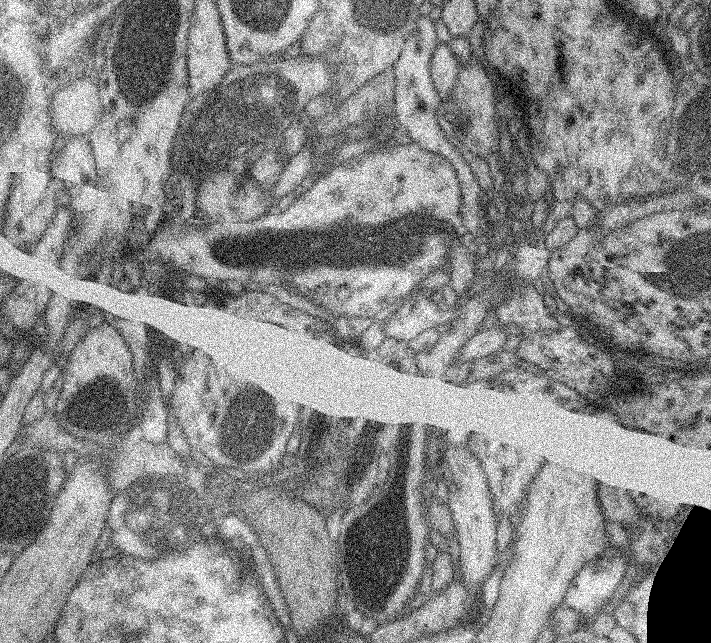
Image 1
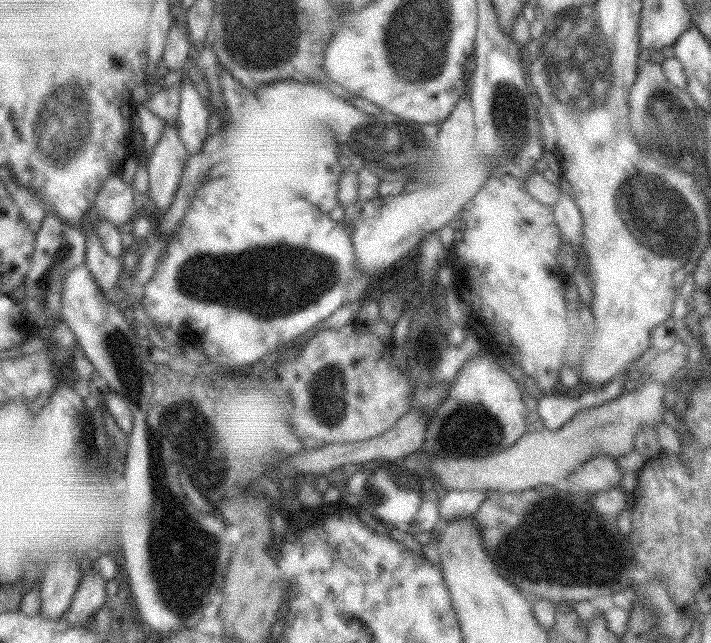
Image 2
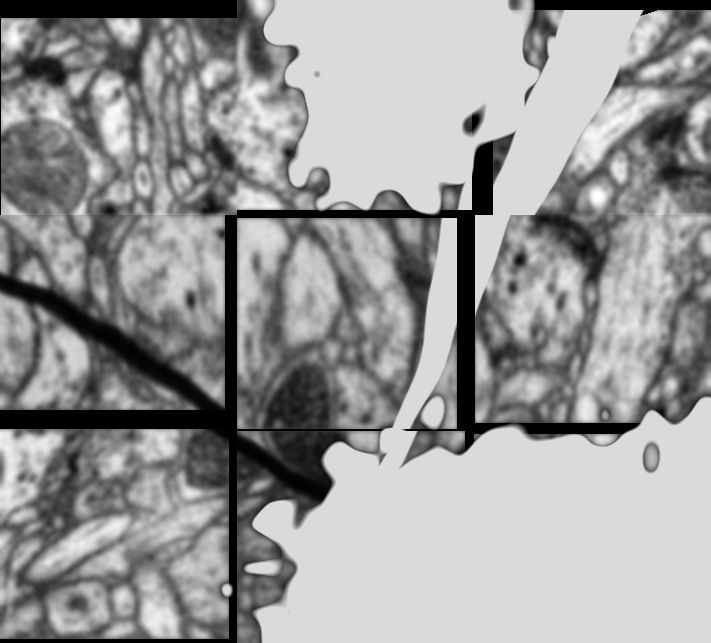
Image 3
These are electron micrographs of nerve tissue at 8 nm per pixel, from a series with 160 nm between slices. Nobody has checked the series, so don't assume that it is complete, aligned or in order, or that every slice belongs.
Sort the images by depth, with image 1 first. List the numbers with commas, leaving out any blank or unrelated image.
1, 2, 3

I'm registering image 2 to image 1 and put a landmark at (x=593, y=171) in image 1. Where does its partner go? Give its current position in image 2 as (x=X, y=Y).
(x=48, y=137)

